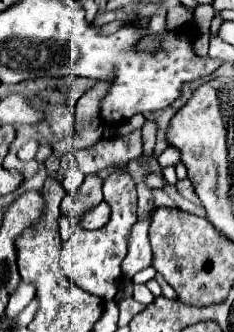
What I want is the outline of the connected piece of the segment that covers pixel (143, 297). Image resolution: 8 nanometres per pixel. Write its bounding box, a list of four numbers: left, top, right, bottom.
[133,284,154,306]

